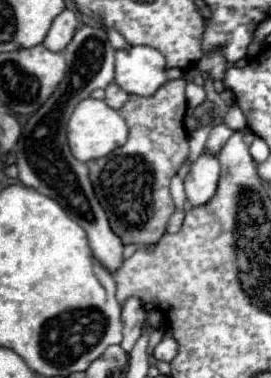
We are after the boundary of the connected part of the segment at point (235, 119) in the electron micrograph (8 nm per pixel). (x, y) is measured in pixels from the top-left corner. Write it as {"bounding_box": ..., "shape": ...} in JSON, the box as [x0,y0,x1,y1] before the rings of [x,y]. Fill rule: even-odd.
{"bounding_box":[222,104,246,130],"shape":[[[236,104],[226,112],[226,116],[222,118],[222,122],[224,122],[228,128],[234,128],[234,130],[246,128],[246,118],[244,118],[242,110],[240,110]]]}

